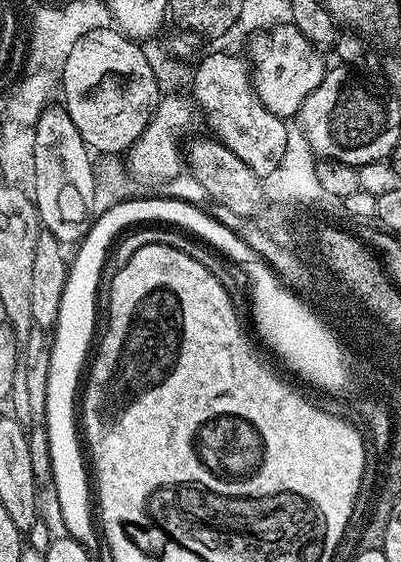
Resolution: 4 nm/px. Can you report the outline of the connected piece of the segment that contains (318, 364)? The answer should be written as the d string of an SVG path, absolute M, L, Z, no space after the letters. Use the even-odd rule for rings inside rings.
M146 197L131 198L128 200L127 206L123 202L117 203L116 206L113 206L114 204L108 205L103 210L105 211L104 214L95 223L92 221L88 225L87 233L78 243L77 249L79 251L76 252L75 259L73 257L70 259L65 292L61 292L61 308L53 327L53 337L50 339L51 355L49 356L48 378L45 384L45 420L48 431L52 435L64 434L65 437L71 438L74 434L77 434L77 399L81 394L81 379L84 377L85 367L88 365L89 355L93 350L93 339L97 334L96 298L98 296L99 277L106 263L107 249L110 248L109 240L112 234L115 234L119 227L123 227L124 223L134 222L135 219L168 219L172 228L178 228L192 238L206 242L212 250L222 254L228 262L234 262L249 283L249 314L255 317L253 326L263 337L264 347L270 353L272 350L293 373L300 374L303 377L302 381L307 386L313 382L318 382L320 386L327 387L327 390L339 390L339 386L343 386L343 366L339 366L339 350L335 350L335 342L331 342L331 338L327 338L327 334L323 334L323 330L319 330L319 326L315 326L315 322L311 322L311 318L307 318L307 314L303 314L303 310L299 310L299 306L295 306L295 302L291 302L292 292L280 282L278 275L267 263L266 257L260 254L260 251L248 242L242 233L240 235L234 234L225 223L218 222L211 214L206 214L206 209L202 205L182 202L173 198Z

